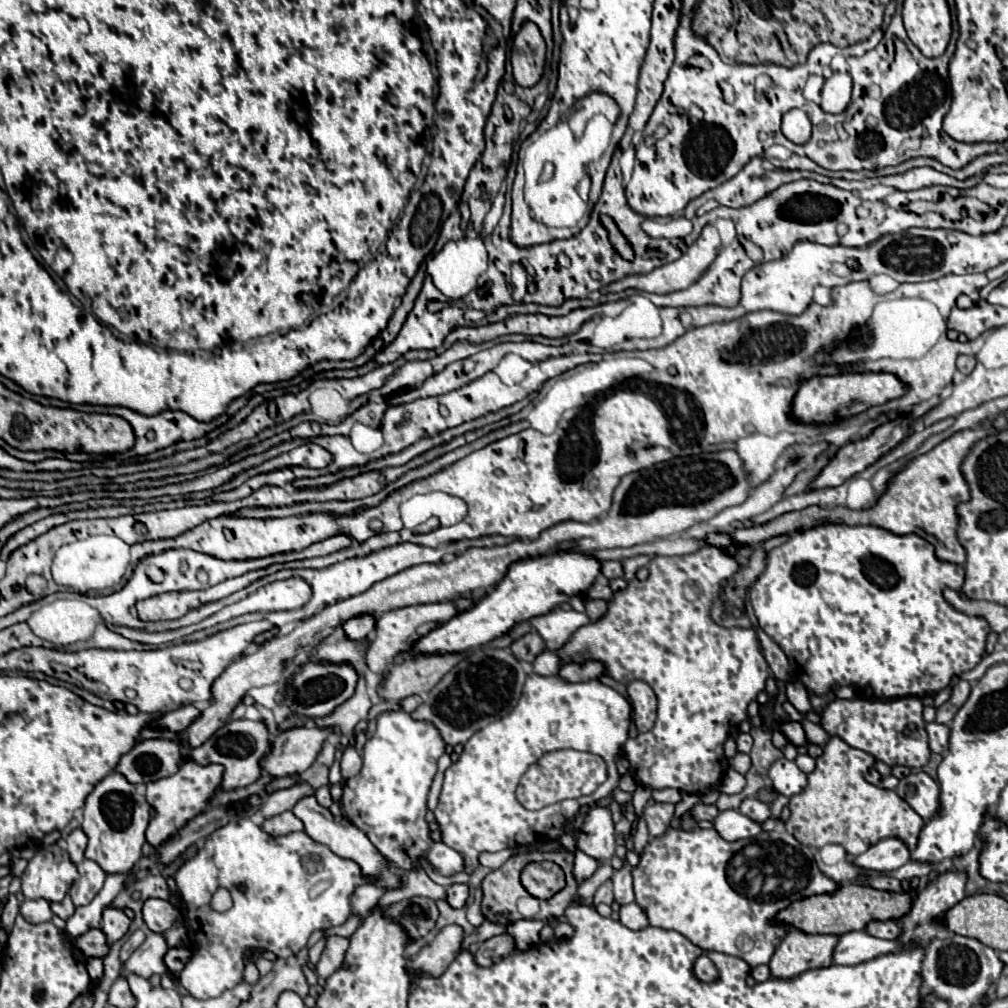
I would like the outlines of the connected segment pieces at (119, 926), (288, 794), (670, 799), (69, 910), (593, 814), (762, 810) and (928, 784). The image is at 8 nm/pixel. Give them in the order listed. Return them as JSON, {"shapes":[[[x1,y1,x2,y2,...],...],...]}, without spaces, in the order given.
{"shapes":[[[108,906,102,914,102,932,108,938,108,944,114,944,116,940,122,940,124,934,130,928,130,918,124,914,122,908]],[[304,782,304,784,296,784,296,786,292,786,292,788,286,788,286,790,276,790,276,792,272,792,270,796,268,796,268,800,262,804,262,816,264,818,272,818,272,816,278,816,278,814,282,814,284,810,292,810,294,808,294,804,300,800,300,798,304,798,304,796,308,796,308,794,312,794,314,790]],[[672,788,654,790,652,791,652,799,653,797,656,802,672,804,677,804,682,799,681,792]],[[66,896,62,902,58,902,58,904,52,904,52,912,56,914,56,916,60,916,62,920,66,920,66,918,70,918,72,914,74,914,74,904,72,904,72,900,70,900,70,896]],[[592,808,586,814,586,822,576,836,578,850,596,858,600,864,612,860,616,842,614,842,614,822,608,808]],[[746,798,742,804,740,804,740,812,748,818,752,818,754,822,764,822,770,818,770,806,764,804,762,800,758,798]],[[924,772,908,774,896,786,900,798,904,798,924,820,938,814,938,784]]]}

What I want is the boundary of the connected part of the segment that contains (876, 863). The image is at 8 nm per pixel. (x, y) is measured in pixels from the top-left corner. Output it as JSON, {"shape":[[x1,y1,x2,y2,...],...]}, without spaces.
{"shape":[[884,838,882,842,870,846,864,854,854,858,854,864,864,870,890,872,904,866,910,860,910,850,906,850,906,842,898,842,898,838]]}

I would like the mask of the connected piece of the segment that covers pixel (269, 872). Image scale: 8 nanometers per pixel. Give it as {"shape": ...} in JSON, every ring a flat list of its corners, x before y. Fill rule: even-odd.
{"shape":[[246,816,234,818,234,822,228,822,226,826,222,826,222,830,216,830,212,836,208,836,198,854,176,872,174,880,186,902,186,918,192,918,192,922,198,924,196,934,206,936,206,944,192,944,192,958,182,970,182,986,190,992,190,996,198,1000,216,998,224,990,242,982,243,971,240,971,240,964,244,964,246,948,270,950,278,958,288,958,306,946,314,930,344,924,352,912,352,892,362,884,370,884,370,878,362,878,362,870,356,862,336,856,328,846,314,842,306,832,290,832,286,836,274,838],[240,882,246,884,244,894,236,890,236,884],[218,888,226,888,232,894,234,906,226,912,216,912,210,906,212,894]]}

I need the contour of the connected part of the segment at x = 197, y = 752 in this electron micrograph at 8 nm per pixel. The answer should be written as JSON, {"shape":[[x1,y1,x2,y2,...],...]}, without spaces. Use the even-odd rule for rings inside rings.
{"shape":[[240,718,240,720,230,720,220,730,216,730,210,740,206,740,202,746,190,750,190,758,202,766,206,766,210,762,222,764,226,768,222,788,232,790,232,788,248,786,260,778,262,766,258,766,258,762,262,762,262,754,266,754,266,750,270,750,270,732,268,732,264,720]]}

